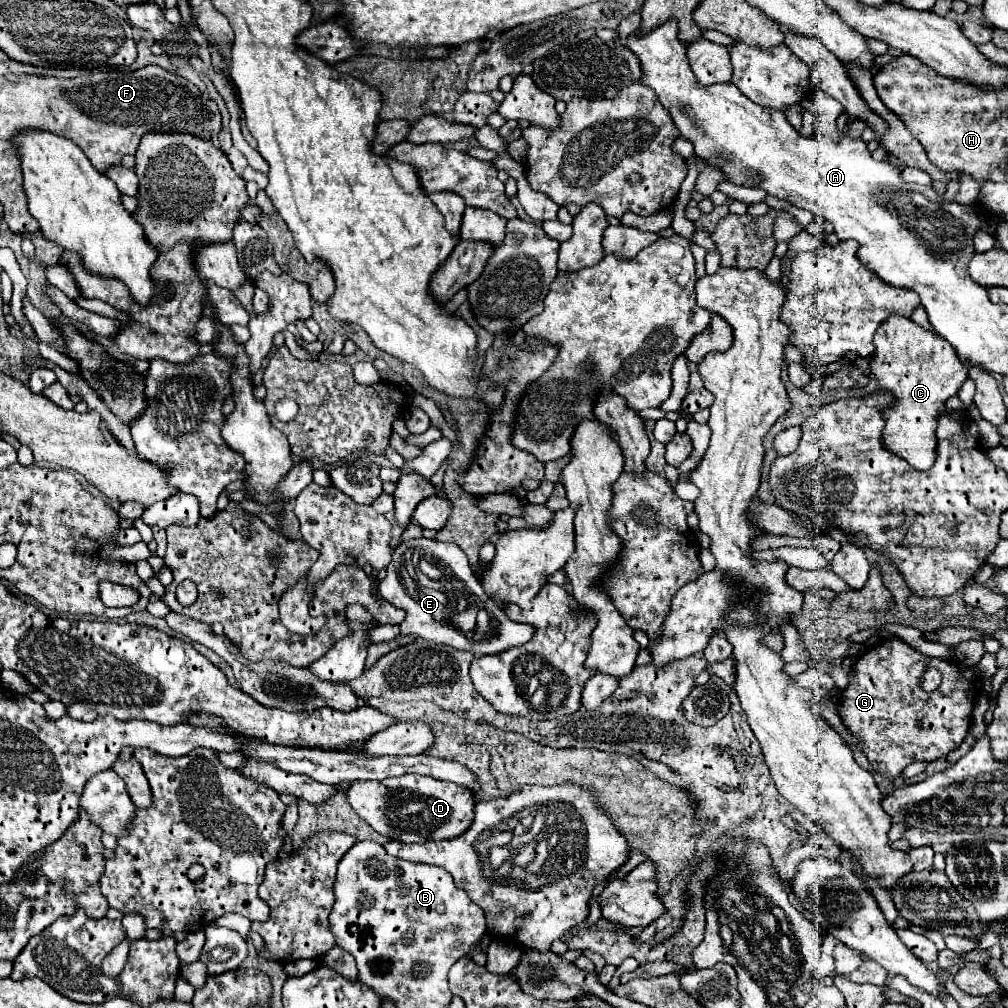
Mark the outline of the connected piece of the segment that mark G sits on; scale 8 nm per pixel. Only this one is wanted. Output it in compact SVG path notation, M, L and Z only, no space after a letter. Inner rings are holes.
M888 637L878 645L870 647L866 653L862 653L856 659L856 671L858 671L856 677L840 693L842 721L856 737L864 741L864 755L868 757L874 771L888 777L898 777L910 763L936 761L964 741L968 733L968 725L972 721L974 691L968 689L966 683L958 679L958 671L960 671L958 663L954 665L954 661L948 663L948 661L926 657L920 651L912 649L908 643L904 643L902 639ZM928 667L936 667L942 673L942 683L932 693L926 693L920 689L920 677Z

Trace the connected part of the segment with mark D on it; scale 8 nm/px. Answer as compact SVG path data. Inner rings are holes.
M402 775L402 777L390 777L384 781L352 781L346 789L346 797L350 807L356 811L360 819L366 819L366 823L378 831L380 835L400 841L400 843L426 843L426 841L442 841L442 839L456 839L474 821L474 795L456 783L450 781L438 781L428 775Z

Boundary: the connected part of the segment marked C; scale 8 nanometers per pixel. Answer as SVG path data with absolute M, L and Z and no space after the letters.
M892 313L878 327L874 345L876 353L870 359L870 369L878 379L878 387L892 391L896 397L894 407L886 411L884 447L906 459L914 469L930 469L936 459L936 417L944 413L946 399L956 395L968 379L972 363L962 361L946 339L900 313Z

